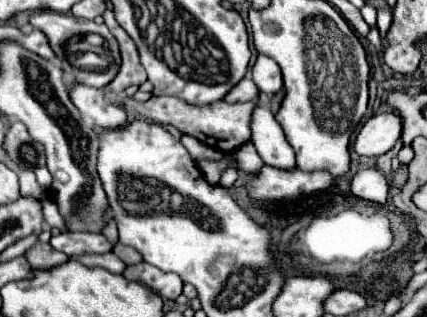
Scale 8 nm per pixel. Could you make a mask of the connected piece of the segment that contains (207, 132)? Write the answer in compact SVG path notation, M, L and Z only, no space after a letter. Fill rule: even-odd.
M152 96L148 102L136 102L132 98L124 100L124 108L134 110L140 116L154 120L158 124L172 124L182 134L190 134L220 152L234 152L250 140L250 112L254 112L256 106L258 106L256 100L244 102L244 104L228 104L220 100L220 102L212 102L204 106L194 106L182 100L176 100L174 96Z

